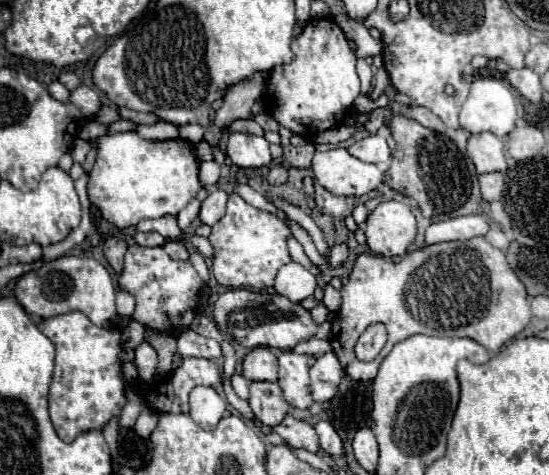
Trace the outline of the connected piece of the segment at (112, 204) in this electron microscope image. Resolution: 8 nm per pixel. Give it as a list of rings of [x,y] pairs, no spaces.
[[[112,133],[108,137],[96,139],[96,163],[88,179],[90,203],[100,211],[102,219],[124,229],[136,227],[142,219],[158,219],[164,215],[176,217],[192,199],[196,199],[202,189],[198,181],[198,155],[196,147],[182,139],[170,141],[146,141],[138,133]]]

